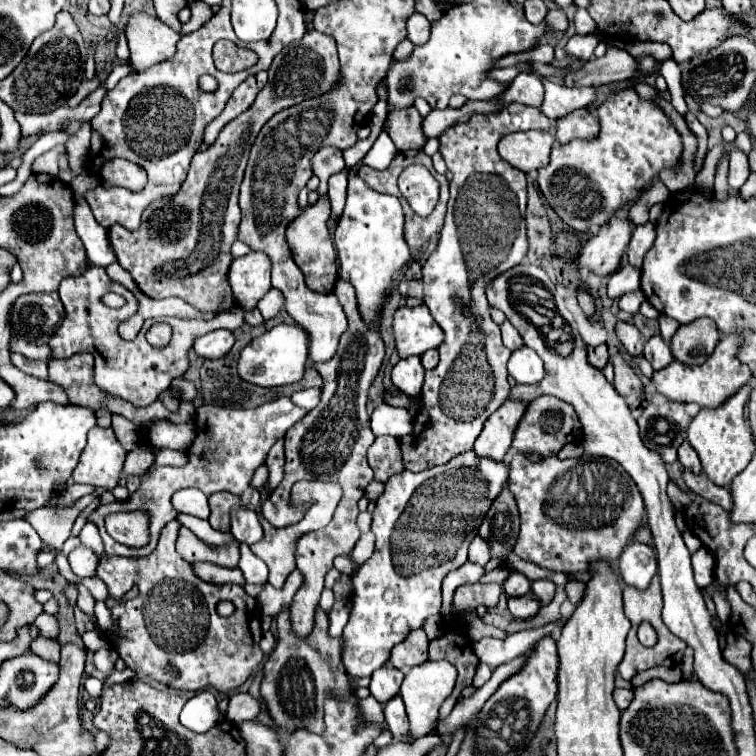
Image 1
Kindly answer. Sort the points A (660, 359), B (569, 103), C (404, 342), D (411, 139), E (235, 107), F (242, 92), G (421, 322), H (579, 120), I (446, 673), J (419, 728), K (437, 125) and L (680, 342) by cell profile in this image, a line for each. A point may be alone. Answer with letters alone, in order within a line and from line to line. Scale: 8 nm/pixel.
A
B
C G
D
E F
H
I J
K
L

